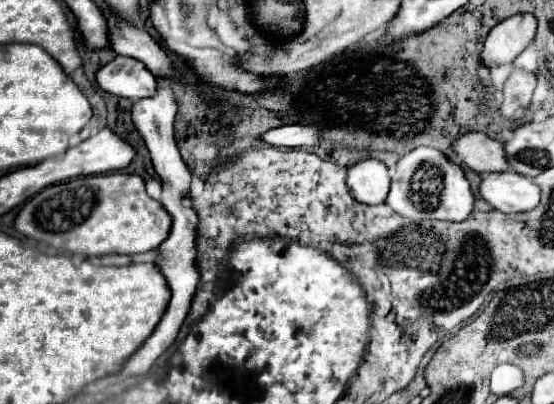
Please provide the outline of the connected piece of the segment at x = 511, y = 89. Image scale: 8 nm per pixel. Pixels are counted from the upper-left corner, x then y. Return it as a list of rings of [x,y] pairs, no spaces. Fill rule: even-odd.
[[[514,69],[510,79],[504,83],[504,101],[502,101],[502,115],[506,119],[516,119],[520,109],[528,109],[532,93],[536,89],[536,75],[524,69]]]

